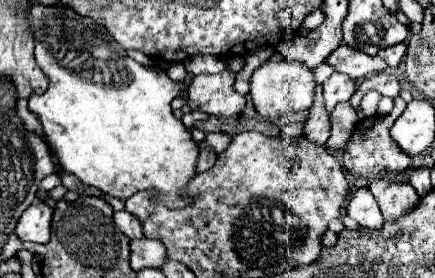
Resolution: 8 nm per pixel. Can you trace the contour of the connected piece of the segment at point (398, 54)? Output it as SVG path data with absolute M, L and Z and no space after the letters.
M401 42L401 44L395 44L393 48L381 50L379 56L389 64L389 68L397 68L399 62L401 62L401 58L403 58L403 54L405 54L405 48L407 48L405 42Z

